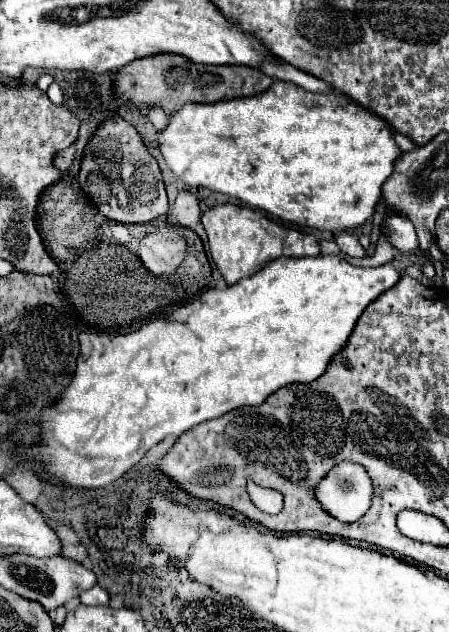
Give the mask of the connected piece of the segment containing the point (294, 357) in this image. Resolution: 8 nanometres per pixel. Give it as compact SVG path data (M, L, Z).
M323 254L315 256L315 258L279 258L279 260L269 262L257 274L243 278L225 290L211 288L211 290L203 292L201 298L195 300L193 304L179 306L167 318L156 317L155 321L147 322L137 332L131 332L125 336L121 336L121 334L119 336L93 334L93 331L83 332L83 334L79 334L81 354L79 354L79 364L75 370L75 380L71 382L71 388L67 390L67 394L63 394L63 400L59 400L59 404L55 404L53 408L47 408L41 414L41 442L39 442L39 446L35 446L27 452L27 458L29 460L43 460L47 464L43 470L43 476L51 482L57 478L59 482L65 482L73 488L103 488L103 486L111 484L113 480L121 478L131 466L135 466L143 458L143 454L153 444L161 442L165 436L169 436L169 434L179 436L179 434L187 432L189 428L193 428L205 420L219 418L225 412L241 408L241 406L261 406L269 394L277 392L283 386L311 384L313 380L323 376L325 370L329 368L333 356L339 354L347 346L349 336L355 330L355 324L357 324L359 316L363 314L363 310L371 302L375 302L383 292L393 288L399 282L399 278L401 276L393 268L393 264L383 264L377 268L363 268L363 266L349 264L345 258L323 256Z

